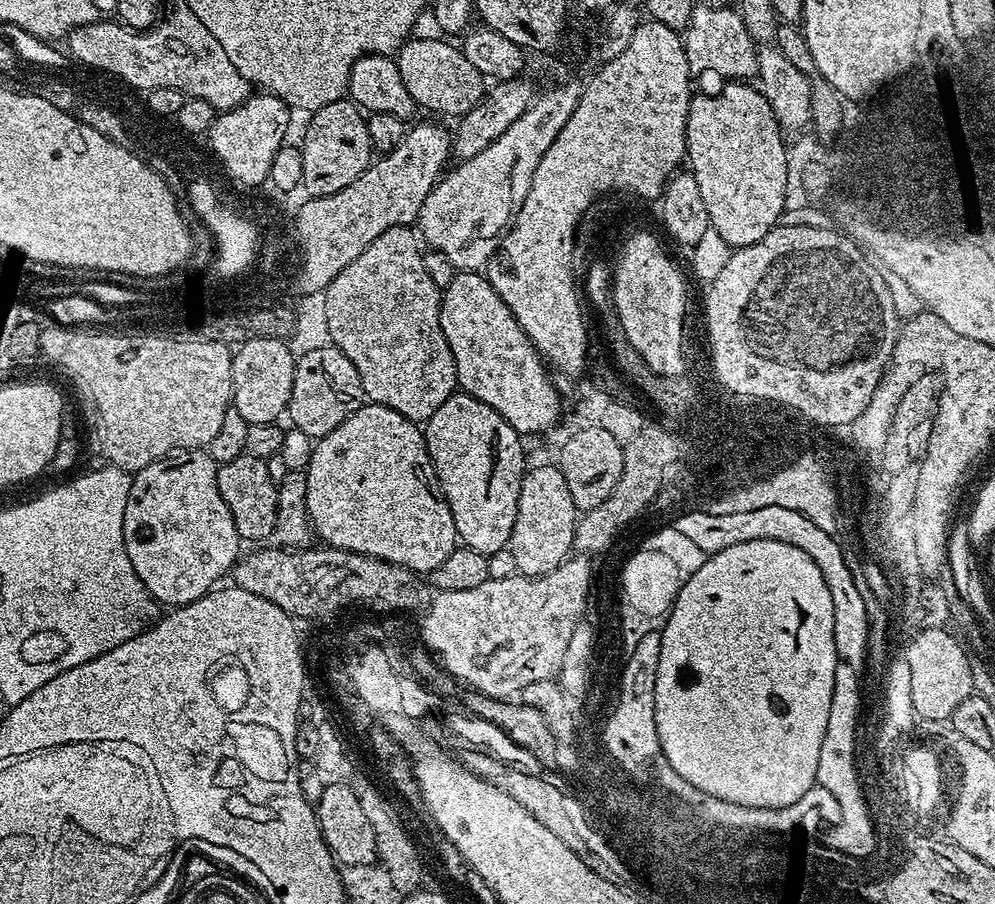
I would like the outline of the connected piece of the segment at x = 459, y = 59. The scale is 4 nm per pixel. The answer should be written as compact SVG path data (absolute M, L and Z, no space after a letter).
M409 38L395 53L394 59L402 74L402 82L406 90L410 90L410 98L421 109L429 108L440 116L459 118L466 115L484 97L486 80L466 60L461 49L455 43L444 40L416 40Z

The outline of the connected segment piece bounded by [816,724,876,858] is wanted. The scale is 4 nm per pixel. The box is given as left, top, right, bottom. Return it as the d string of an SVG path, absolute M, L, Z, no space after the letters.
M826 724L826 734L822 734L822 750L818 758L818 770L816 771L816 783L826 784L832 789L835 797L839 797L844 808L844 826L834 835L831 843L843 848L848 858L854 856L871 857L876 848L876 830L869 819L868 801L865 798L865 790L861 787L861 773L856 766L856 751L858 750L858 738L830 738L830 724Z

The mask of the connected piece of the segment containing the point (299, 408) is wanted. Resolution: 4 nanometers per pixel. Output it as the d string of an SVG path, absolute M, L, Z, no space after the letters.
M331 346L298 356L286 413L287 419L292 419L291 427L302 430L302 434L319 438L342 426L342 422L346 422L346 418L350 418L350 414L357 412L364 403L362 378L358 378L358 370L354 370L354 362L350 362L346 354Z

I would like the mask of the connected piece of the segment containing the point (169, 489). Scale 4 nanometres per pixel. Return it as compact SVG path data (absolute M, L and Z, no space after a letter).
M181 450L163 456L132 476L122 522L124 545L134 574L142 578L142 586L157 605L179 606L202 598L223 581L220 579L227 572L229 575L233 571L241 555L242 541L238 530L234 530L234 518L230 518L230 510L226 510L222 494L218 494L217 467L207 450Z

